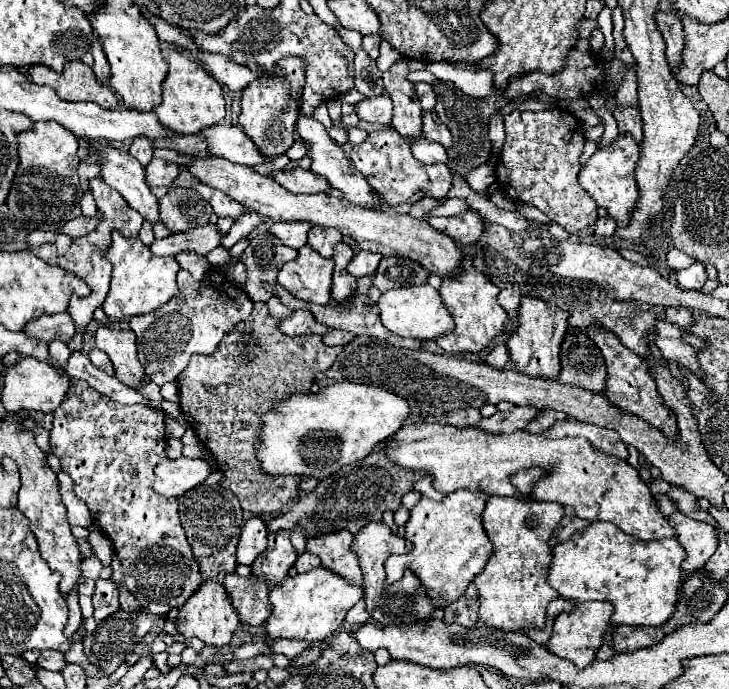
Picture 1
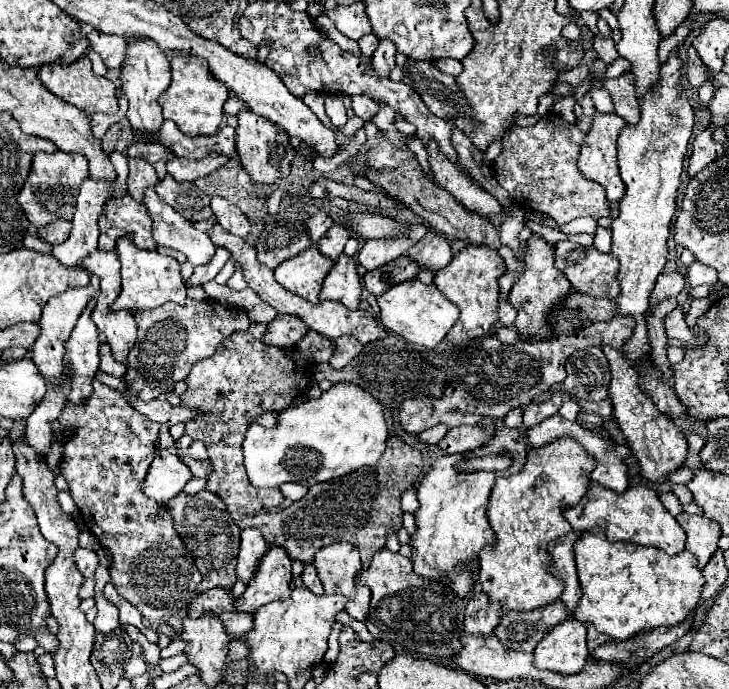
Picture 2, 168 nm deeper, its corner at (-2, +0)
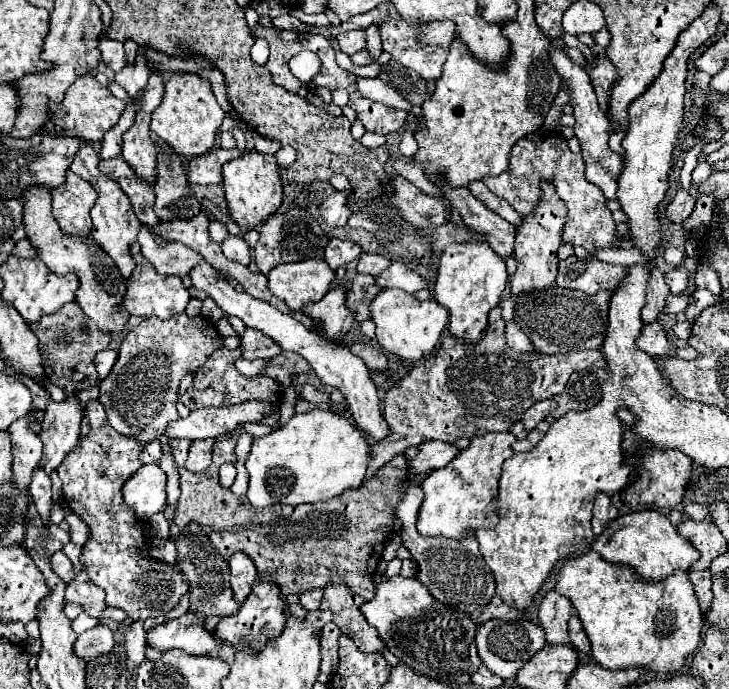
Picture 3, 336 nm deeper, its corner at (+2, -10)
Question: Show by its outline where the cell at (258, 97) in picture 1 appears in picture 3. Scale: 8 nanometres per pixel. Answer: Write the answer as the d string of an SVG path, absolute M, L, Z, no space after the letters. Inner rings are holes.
M258 150L244 152L240 158L226 162L222 174L224 174L224 192L230 214L240 226L256 228L282 204L282 178L280 178L280 166L274 156L260 154Z

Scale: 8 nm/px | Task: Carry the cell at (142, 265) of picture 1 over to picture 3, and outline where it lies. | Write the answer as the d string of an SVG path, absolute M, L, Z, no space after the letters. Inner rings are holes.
M136 242L132 244L130 252L132 252L132 258L136 262L136 270L126 280L126 294L124 294L124 300L122 300L122 304L118 308L132 314L132 316L144 316L144 318L146 316L158 316L162 320L182 314L188 300L190 300L190 292L182 286L182 280L178 276L160 276L152 268L152 264L146 258L142 258L140 246Z

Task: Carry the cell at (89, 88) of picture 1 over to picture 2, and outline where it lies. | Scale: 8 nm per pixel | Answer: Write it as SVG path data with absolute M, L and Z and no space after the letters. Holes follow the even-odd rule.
M84 54L78 62L70 64L70 66L58 66L58 64L48 64L48 66L40 66L38 68L38 78L42 80L42 84L46 84L46 88L50 88L50 92L54 92L56 96L60 96L62 100L74 104L76 108L84 110L86 114L94 114L94 112L104 112L104 114L116 114L118 112L118 96L116 96L116 86L104 78L104 76L96 76L92 72L92 64L90 58Z

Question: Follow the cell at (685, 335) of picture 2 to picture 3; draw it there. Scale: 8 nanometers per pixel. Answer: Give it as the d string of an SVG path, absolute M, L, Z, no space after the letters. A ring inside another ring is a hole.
M652 322L642 328L638 338L638 346L650 356L666 356L672 350L672 342L668 338L666 328L660 322Z

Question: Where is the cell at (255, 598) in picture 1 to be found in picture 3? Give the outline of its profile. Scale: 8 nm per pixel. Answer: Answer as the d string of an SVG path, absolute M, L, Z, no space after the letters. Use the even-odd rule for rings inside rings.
M186 612L184 616L170 620L166 624L160 624L148 632L146 644L154 646L156 650L172 650L180 648L188 654L208 654L216 648L220 648L224 642L218 642L214 638L212 630L204 628L206 616Z

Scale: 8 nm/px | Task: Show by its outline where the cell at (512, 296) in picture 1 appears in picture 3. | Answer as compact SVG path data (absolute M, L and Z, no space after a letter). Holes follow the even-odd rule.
M514 320L506 322L506 346L510 346L516 352L532 352L528 336L520 330L520 326Z

